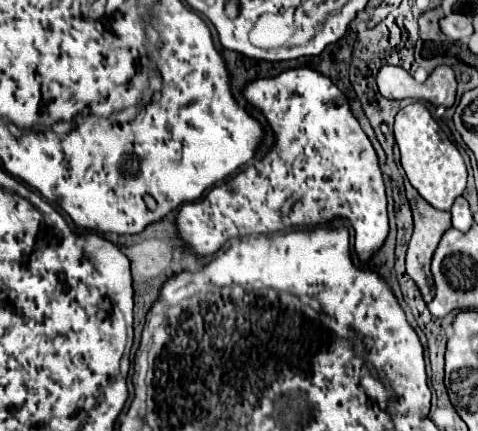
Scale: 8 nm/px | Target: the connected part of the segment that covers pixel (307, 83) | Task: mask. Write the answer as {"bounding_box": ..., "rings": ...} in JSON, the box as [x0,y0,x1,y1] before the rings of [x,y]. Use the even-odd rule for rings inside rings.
{"bounding_box":[176,67,390,263],"rings":[[[298,67],[282,71],[270,79],[254,79],[246,83],[242,97],[264,115],[270,131],[274,133],[274,145],[262,159],[254,159],[244,171],[236,173],[226,183],[212,187],[204,199],[184,203],[180,207],[176,217],[176,235],[184,243],[184,251],[196,257],[208,257],[220,251],[228,239],[238,235],[276,233],[294,225],[318,227],[332,223],[334,219],[348,219],[354,227],[354,251],[362,263],[368,263],[384,245],[390,231],[386,211],[388,201],[378,155],[352,115],[342,91],[322,73]]]}

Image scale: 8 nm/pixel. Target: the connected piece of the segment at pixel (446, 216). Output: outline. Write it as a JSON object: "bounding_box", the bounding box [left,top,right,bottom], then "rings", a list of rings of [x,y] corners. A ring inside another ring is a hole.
{"bounding_box":[406,183,452,303],"rings":[[[406,183],[406,197],[412,205],[412,215],[414,215],[414,233],[408,245],[408,253],[406,253],[406,273],[414,279],[414,283],[418,285],[422,299],[426,303],[430,303],[434,299],[434,289],[432,289],[432,275],[430,275],[430,261],[432,261],[432,253],[438,245],[438,239],[444,235],[444,231],[448,231],[452,227],[450,223],[450,213],[446,211],[436,211],[434,207],[428,207],[428,203],[424,203],[424,199],[420,199],[420,195],[416,195],[416,189],[412,189],[410,183]]]}

